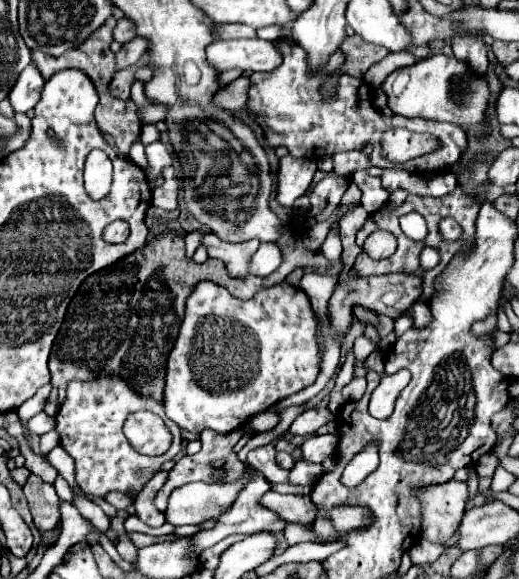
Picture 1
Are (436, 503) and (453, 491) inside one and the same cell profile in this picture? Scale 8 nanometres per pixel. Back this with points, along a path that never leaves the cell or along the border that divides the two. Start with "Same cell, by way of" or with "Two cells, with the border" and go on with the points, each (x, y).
Same cell, by way of (444, 497)

